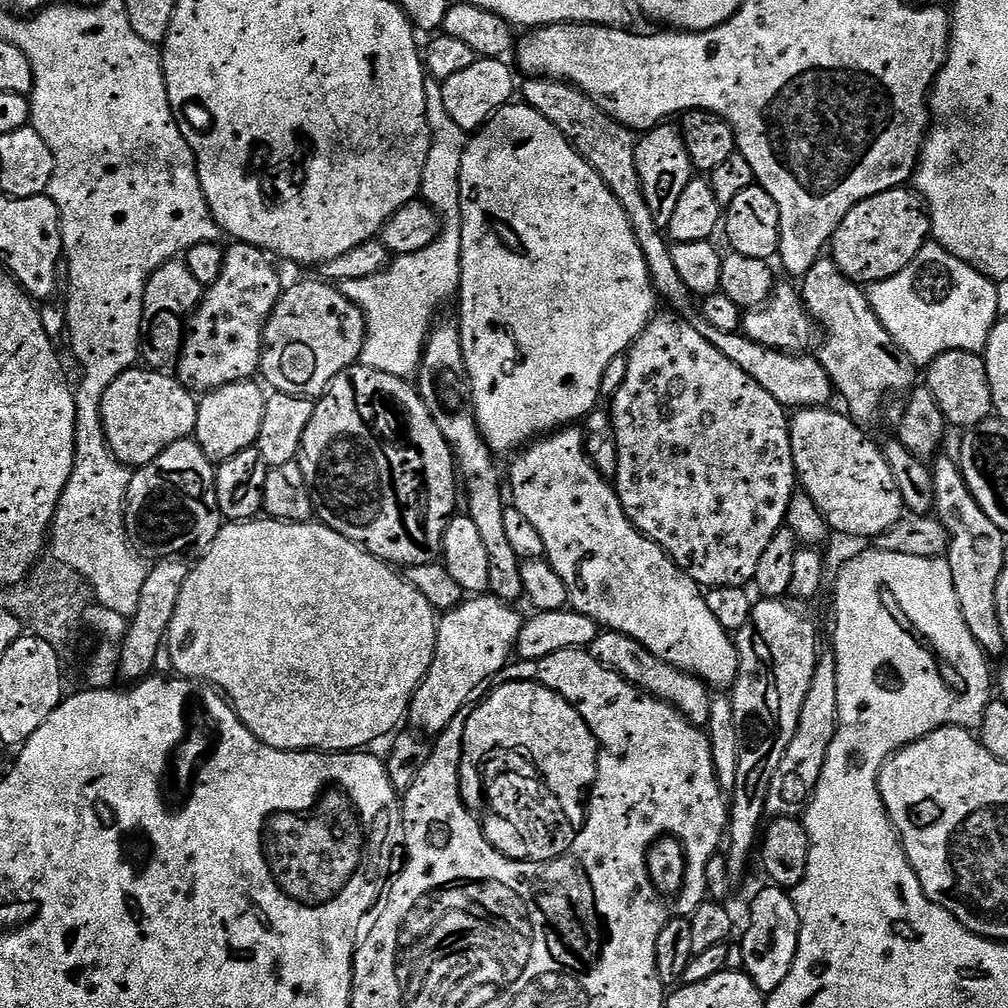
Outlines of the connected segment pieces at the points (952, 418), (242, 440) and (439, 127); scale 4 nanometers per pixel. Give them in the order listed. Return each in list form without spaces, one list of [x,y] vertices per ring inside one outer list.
[[[966,350],[943,352],[927,365],[926,372],[928,372],[926,387],[930,390],[930,394],[934,394],[934,402],[938,402],[938,410],[942,410],[944,419],[953,429],[973,428],[993,415],[992,387],[981,353]]]
[[[252,380],[234,382],[215,388],[212,392],[205,392],[199,397],[198,422],[194,439],[202,446],[208,460],[223,462],[255,445],[258,434],[262,430],[262,414],[266,399],[265,389],[257,384]]]
[[[428,78],[425,79],[424,85],[426,86],[426,118],[428,119],[428,133],[432,139],[432,145],[422,170],[419,199],[426,201],[440,216],[442,223],[438,238],[434,242],[430,242],[430,246],[426,246],[426,250],[418,250],[418,254],[395,257],[392,265],[384,272],[374,274],[374,278],[362,278],[358,282],[344,282],[339,285],[340,293],[360,307],[364,321],[368,324],[359,363],[363,364],[365,368],[382,370],[382,374],[394,374],[405,378],[415,377],[419,372],[428,338],[434,329],[434,321],[437,319],[435,316],[439,314],[440,307],[451,296],[453,299],[459,293],[460,275],[462,274],[460,175],[462,174],[466,134],[454,122],[454,118],[450,118],[446,105],[442,103],[441,81]]]

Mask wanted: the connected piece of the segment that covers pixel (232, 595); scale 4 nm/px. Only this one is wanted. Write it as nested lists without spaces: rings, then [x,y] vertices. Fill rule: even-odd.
[[[257,518],[255,520],[241,520],[239,522],[228,522],[220,529],[220,533],[214,538],[214,542],[203,553],[204,556],[195,565],[191,565],[188,577],[184,579],[182,586],[182,594],[178,594],[178,607],[174,610],[174,618],[168,627],[168,639],[166,646],[170,650],[170,662],[172,663],[172,672],[177,677],[192,680],[205,680],[208,684],[217,684],[223,695],[227,697],[240,721],[244,723],[250,730],[250,734],[254,734],[256,739],[260,740],[266,746],[277,748],[283,752],[355,752],[357,750],[367,749],[368,744],[372,744],[375,740],[391,737],[393,733],[401,727],[402,721],[407,717],[408,708],[412,705],[412,695],[418,690],[418,686],[424,681],[424,676],[430,670],[430,662],[434,658],[434,650],[436,649],[436,625],[438,623],[438,613],[436,609],[430,606],[430,602],[426,602],[426,598],[422,598],[422,594],[418,594],[418,590],[414,590],[414,586],[410,586],[410,582],[403,575],[400,576],[395,567],[385,564],[376,556],[371,556],[365,548],[361,548],[359,544],[350,542],[350,538],[346,538],[342,534],[338,534],[334,530],[330,530],[324,524],[319,522],[289,522],[286,520],[274,520],[271,518]]]

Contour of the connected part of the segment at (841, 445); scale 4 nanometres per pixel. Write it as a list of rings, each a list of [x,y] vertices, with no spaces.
[[[831,407],[823,408],[801,408],[791,417],[790,420],[790,439],[792,439],[792,457],[794,458],[794,466],[796,467],[796,479],[799,487],[805,494],[810,497],[818,510],[822,510],[824,521],[833,533],[841,532],[844,536],[869,536],[875,538],[883,534],[886,530],[890,530],[890,526],[894,526],[894,522],[898,522],[906,514],[904,503],[902,502],[902,494],[898,494],[898,486],[894,483],[894,474],[890,474],[890,466],[886,466],[886,458],[884,457],[881,445],[875,444],[870,437],[867,436],[865,429],[857,424],[851,416],[843,411],[831,412]]]

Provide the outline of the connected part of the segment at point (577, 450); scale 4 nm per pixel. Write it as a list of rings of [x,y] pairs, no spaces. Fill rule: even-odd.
[[[565,426],[545,438],[539,439],[527,445],[515,457],[516,461],[512,464],[512,492],[510,488],[510,496],[514,499],[514,506],[518,511],[522,512],[523,517],[527,521],[532,522],[535,530],[542,536],[542,546],[544,547],[544,556],[548,561],[548,565],[556,571],[558,578],[562,578],[562,582],[566,582],[566,590],[568,591],[568,604],[575,611],[586,614],[590,618],[594,618],[601,629],[610,632],[621,632],[630,638],[634,638],[638,642],[642,642],[642,646],[646,646],[646,650],[650,650],[650,654],[654,654],[658,658],[662,658],[662,662],[670,662],[675,668],[681,668],[683,672],[689,672],[692,676],[696,676],[699,680],[704,681],[712,690],[728,690],[735,685],[736,675],[738,674],[738,650],[734,643],[733,637],[724,629],[722,622],[718,622],[718,618],[714,618],[714,613],[710,611],[708,605],[708,597],[705,589],[694,582],[694,578],[690,578],[675,564],[669,556],[662,550],[662,546],[658,546],[650,538],[646,538],[635,526],[630,522],[630,518],[626,518],[626,514],[622,510],[622,502],[616,496],[616,489],[602,475],[598,474],[598,470],[592,465],[592,459],[588,457],[586,451],[586,436],[583,431],[579,432],[579,427]]]

